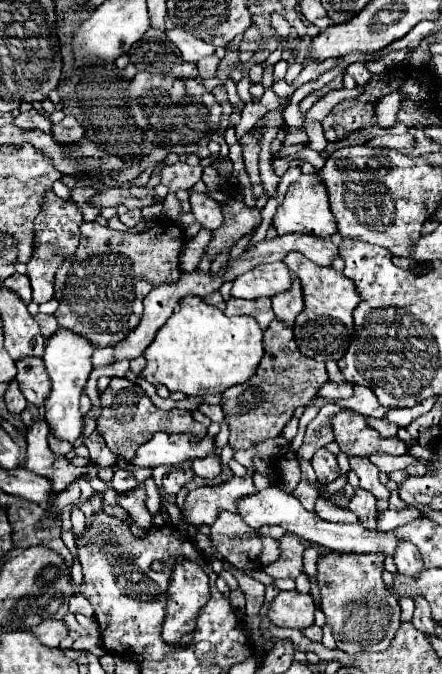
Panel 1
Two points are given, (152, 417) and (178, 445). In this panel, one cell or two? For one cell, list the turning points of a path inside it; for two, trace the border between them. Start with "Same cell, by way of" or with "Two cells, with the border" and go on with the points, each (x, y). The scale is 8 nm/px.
Two cells, with the border (135, 457), (138, 449), (143, 444), (152, 441), (153, 436), (157, 432), (176, 435), (188, 434), (198, 439), (204, 438), (206, 435)

